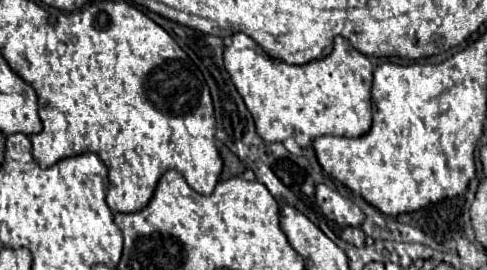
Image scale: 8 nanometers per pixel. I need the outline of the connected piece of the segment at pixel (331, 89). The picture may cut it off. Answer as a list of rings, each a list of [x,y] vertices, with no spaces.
[[[233,34],[223,58],[235,88],[255,120],[257,134],[265,142],[295,138],[301,148],[309,148],[315,138],[325,134],[359,138],[371,128],[373,64],[341,36],[335,38],[335,48],[329,56],[303,66],[273,60],[247,34]]]

